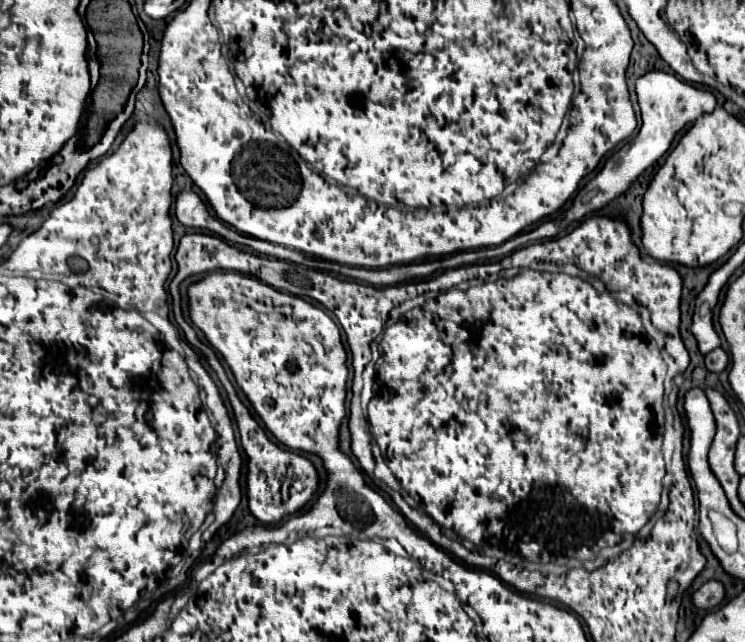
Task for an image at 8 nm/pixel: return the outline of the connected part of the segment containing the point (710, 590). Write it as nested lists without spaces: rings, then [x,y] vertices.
[[[708,581],[692,595],[692,603],[698,609],[714,609],[720,605],[722,599],[724,599],[724,585],[720,581]]]

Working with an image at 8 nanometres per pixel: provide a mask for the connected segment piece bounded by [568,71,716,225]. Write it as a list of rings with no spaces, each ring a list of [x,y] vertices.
[[[650,71],[644,77],[640,77],[636,81],[636,93],[638,93],[638,105],[642,111],[640,133],[628,145],[624,145],[620,151],[616,151],[610,159],[606,159],[606,163],[598,171],[598,175],[592,181],[588,181],[586,187],[582,187],[578,191],[576,207],[572,201],[572,209],[568,211],[568,225],[588,217],[594,211],[600,211],[614,197],[622,195],[632,185],[632,181],[636,181],[636,177],[640,173],[644,173],[648,167],[652,167],[668,151],[668,147],[678,131],[682,131],[686,125],[692,125],[700,115],[710,113],[716,107],[716,99],[710,91],[696,89],[694,85],[690,85],[670,73],[664,73],[664,71]]]

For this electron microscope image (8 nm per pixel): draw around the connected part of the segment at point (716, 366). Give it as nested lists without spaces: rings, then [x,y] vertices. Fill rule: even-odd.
[[[718,347],[718,349],[714,349],[712,353],[706,355],[704,365],[706,365],[708,371],[712,371],[712,373],[720,373],[720,371],[724,371],[726,365],[728,365],[728,355]]]

